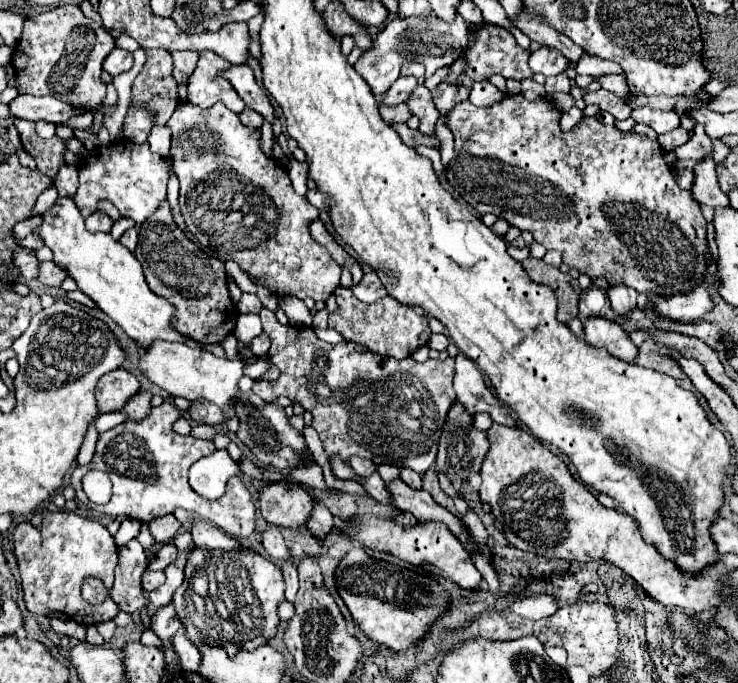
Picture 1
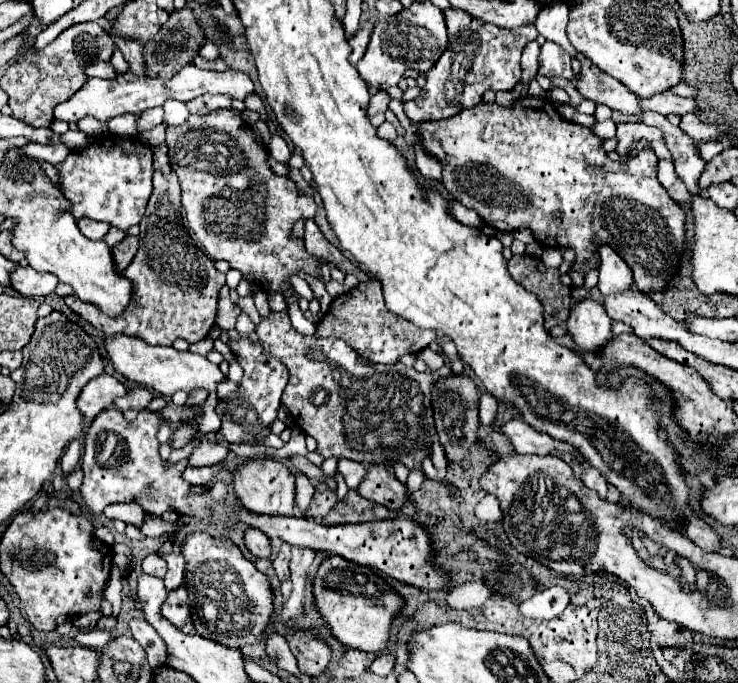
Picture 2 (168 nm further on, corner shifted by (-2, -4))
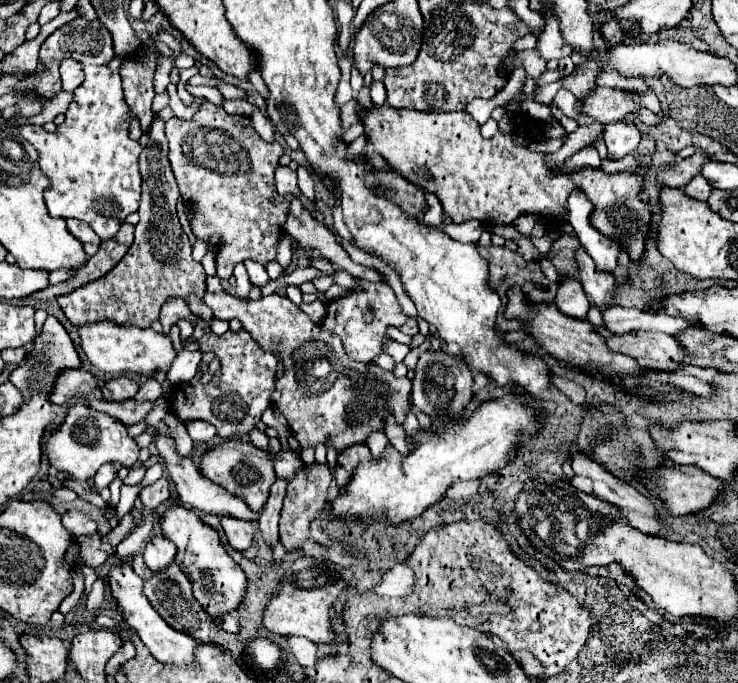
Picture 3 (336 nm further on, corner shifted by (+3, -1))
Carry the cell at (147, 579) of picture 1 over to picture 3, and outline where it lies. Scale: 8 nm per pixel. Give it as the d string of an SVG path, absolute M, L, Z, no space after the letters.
M127 561L117 563L109 571L107 583L111 589L111 599L113 599L115 607L121 611L123 621L131 629L137 631L137 635L141 637L141 641L147 645L147 649L151 651L151 655L155 659L159 659L163 663L173 663L173 665L191 665L193 663L193 653L197 649L197 641L185 633L179 633L179 631L173 631L171 627L167 627L167 623L161 619L161 615L151 607L151 603L143 595L143 579L133 573L133 569L129 567Z

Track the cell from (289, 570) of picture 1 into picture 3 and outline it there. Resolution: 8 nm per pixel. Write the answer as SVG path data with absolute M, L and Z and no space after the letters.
M275 479L273 487L269 489L269 499L259 513L259 517L261 517L259 519L259 529L261 529L263 539L269 547L279 541L277 523L279 523L279 511L281 511L283 499L285 499L285 487L287 487L285 479Z

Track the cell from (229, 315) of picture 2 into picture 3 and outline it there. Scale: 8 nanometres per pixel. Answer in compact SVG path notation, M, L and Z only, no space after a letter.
M207 277L207 291L205 291L205 303L213 309L213 315L217 319L241 321L243 329L259 343L263 351L279 351L279 359L285 361L285 373L277 379L277 387L271 395L271 403L279 407L279 411L285 415L291 431L299 439L301 447L315 447L317 443L327 443L327 437L331 439L333 447L337 451L347 449L355 443L365 443L365 437L371 431L383 431L383 419L393 413L399 423L403 423L407 409L409 409L409 395L411 395L411 379L407 377L395 377L391 371L379 369L373 363L359 363L345 355L341 339L337 335L321 329L321 325L313 323L297 305L293 305L287 297L281 297L277 293L269 297L261 297L257 301L253 299L241 299L237 295L225 293L225 289L219 283L219 277Z

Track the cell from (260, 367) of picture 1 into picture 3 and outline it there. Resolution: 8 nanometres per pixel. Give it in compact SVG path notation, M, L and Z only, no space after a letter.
M189 349L177 351L177 357L171 363L171 369L167 371L169 383L177 385L177 383L185 383L191 377L195 377L199 361L201 361L201 353L197 353L197 351L189 351Z

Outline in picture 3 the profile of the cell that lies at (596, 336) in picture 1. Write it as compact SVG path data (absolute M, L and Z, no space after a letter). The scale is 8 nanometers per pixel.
M559 277L559 289L555 297L555 305L559 307L561 313L577 319L585 319L589 311L589 299L583 293L583 287L577 277Z

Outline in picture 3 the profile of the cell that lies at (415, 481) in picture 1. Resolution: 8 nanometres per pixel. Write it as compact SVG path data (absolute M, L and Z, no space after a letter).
M375 431L373 435L369 435L369 439L367 439L365 443L371 447L371 455L373 455L373 457L377 457L377 453L381 453L381 451L387 447L389 439L385 437L385 433L383 433L383 431L381 431L381 433L379 433L379 431Z

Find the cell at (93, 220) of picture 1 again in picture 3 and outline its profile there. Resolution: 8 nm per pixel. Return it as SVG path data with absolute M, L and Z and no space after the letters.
M67 219L67 229L69 229L69 233L75 237L75 239L79 239L81 243L101 243L101 239L99 239L99 235L87 225L87 223L83 223L83 221L77 221L77 219Z

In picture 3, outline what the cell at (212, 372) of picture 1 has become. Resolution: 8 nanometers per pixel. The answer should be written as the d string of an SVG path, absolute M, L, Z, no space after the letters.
M109 319L97 321L97 323L87 323L77 327L77 333L81 337L81 349L91 361L91 365L103 373L119 375L119 373L139 373L151 377L155 369L169 371L173 359L175 359L175 349L171 345L171 339L155 333L153 329L139 329L139 327L129 327L129 325L117 325Z

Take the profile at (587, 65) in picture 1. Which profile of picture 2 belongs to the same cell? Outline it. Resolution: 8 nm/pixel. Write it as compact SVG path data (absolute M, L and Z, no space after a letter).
M550 4L550 6L544 6L540 16L536 18L536 30L546 40L560 44L576 60L578 52L566 36L566 22L568 22L568 6L566 4Z

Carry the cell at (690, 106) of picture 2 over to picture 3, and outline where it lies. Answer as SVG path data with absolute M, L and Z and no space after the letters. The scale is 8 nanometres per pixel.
M595 87L587 97L581 99L581 113L593 117L599 123L621 121L635 111L639 111L639 103L635 103L621 89Z

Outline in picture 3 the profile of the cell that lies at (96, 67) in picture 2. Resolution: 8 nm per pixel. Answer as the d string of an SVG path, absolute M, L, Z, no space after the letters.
M63 59L59 73L61 73L61 85L63 91L73 91L79 83L83 83L83 73L81 73L83 65L73 61L73 59Z

